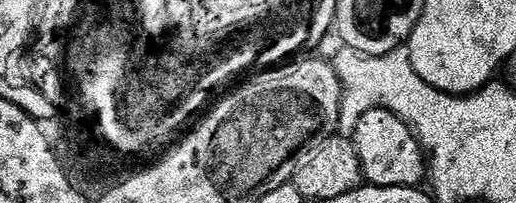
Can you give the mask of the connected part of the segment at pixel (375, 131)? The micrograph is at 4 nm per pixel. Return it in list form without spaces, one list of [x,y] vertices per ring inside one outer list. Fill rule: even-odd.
[[[372,110],[363,115],[359,120],[359,124],[355,127],[352,127],[351,137],[353,143],[355,144],[357,151],[359,152],[359,160],[361,161],[361,172],[364,178],[364,181],[371,186],[415,186],[420,187],[422,183],[426,181],[427,178],[427,155],[424,150],[421,148],[421,141],[417,139],[416,134],[412,133],[409,129],[409,125],[403,121],[399,116],[392,114],[390,110]]]

